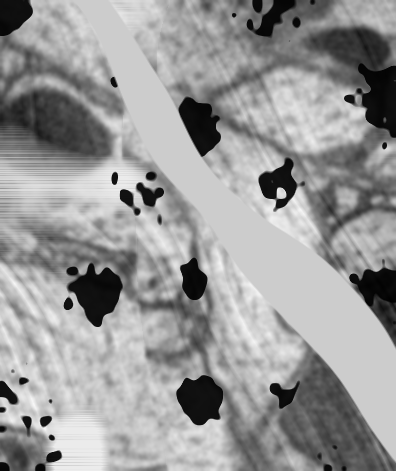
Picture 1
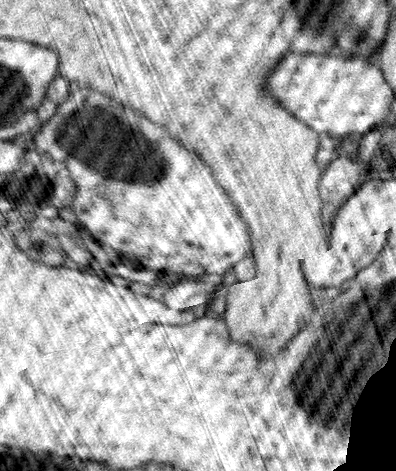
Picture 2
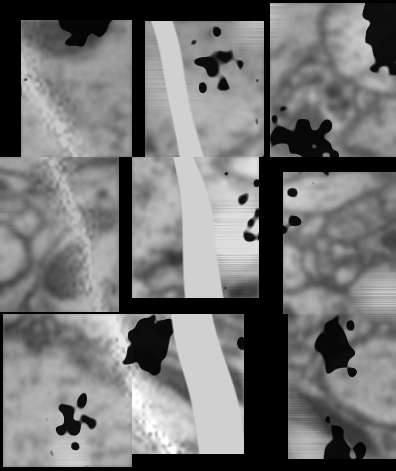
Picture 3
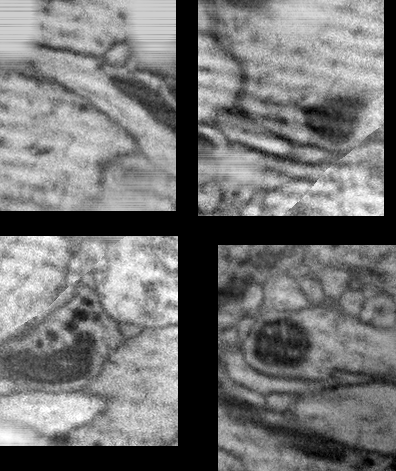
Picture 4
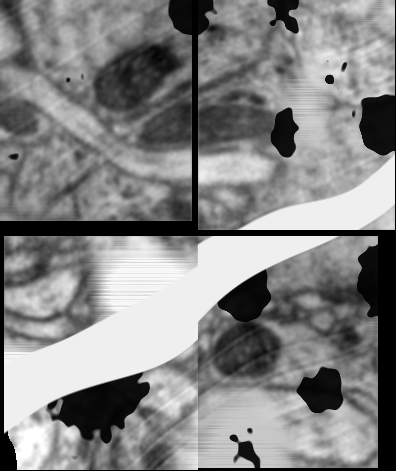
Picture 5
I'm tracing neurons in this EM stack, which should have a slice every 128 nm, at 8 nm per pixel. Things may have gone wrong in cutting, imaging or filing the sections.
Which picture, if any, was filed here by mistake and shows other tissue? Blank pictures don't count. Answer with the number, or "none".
none

